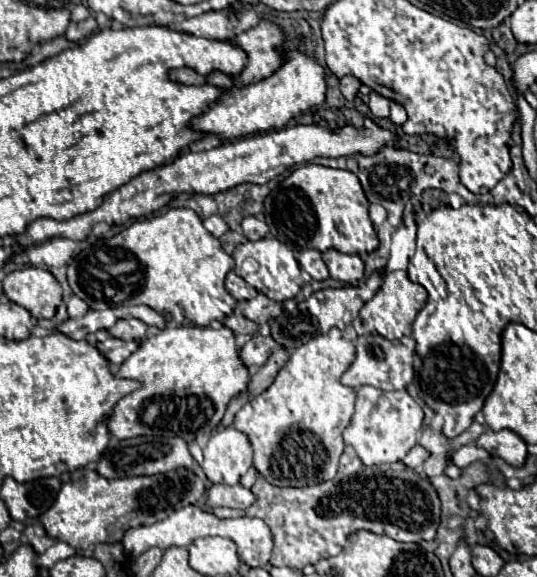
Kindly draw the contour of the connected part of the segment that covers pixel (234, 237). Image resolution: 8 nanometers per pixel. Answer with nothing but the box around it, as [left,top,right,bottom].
[220,230,246,254]

